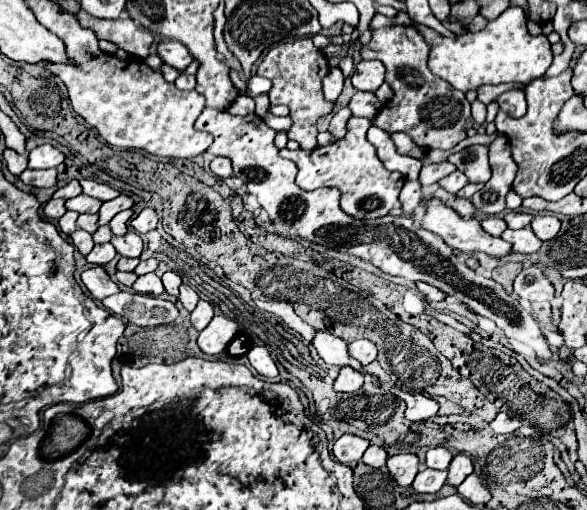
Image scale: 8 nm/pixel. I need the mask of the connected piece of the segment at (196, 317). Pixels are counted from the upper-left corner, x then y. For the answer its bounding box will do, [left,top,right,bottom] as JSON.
[191,301,213,331]

